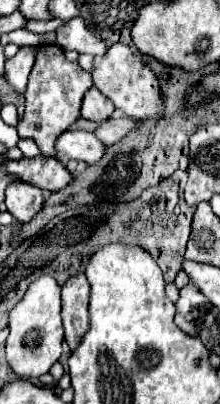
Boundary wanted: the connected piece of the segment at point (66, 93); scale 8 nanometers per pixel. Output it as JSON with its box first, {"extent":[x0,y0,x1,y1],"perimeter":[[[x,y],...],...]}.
{"extent":[16,44,92,156],"perimeter":[[[42,44],[34,48],[34,68],[30,72],[26,90],[26,110],[16,130],[22,138],[34,138],[44,156],[54,154],[54,140],[80,116],[82,96],[92,88],[90,72],[82,70],[78,62],[68,62],[58,44]]]}

